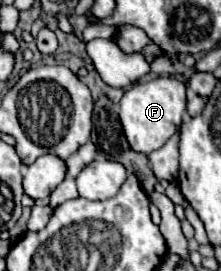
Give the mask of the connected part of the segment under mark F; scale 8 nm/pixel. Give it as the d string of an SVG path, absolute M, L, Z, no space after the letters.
M157 77L147 83L137 83L125 91L121 99L119 119L123 133L133 151L149 155L161 149L181 127L181 117L185 113L185 83L173 77Z

